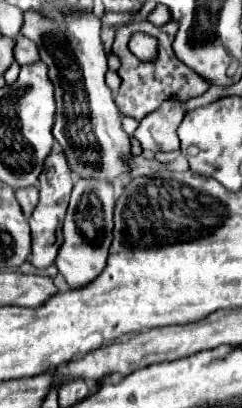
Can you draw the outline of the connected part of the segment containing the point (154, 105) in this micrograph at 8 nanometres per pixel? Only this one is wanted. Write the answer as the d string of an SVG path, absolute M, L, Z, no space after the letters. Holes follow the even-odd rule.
M171 20L163 26L155 26L149 21L141 21L117 30L112 51L121 58L121 68L119 68L121 88L115 96L115 104L117 104L121 114L135 118L135 120L143 120L147 114L157 110L161 106L161 102L167 98L189 100L193 96L201 96L203 92L207 92L207 88L209 88L207 80L203 80L203 76L195 76L195 72L191 72L191 68L187 68L187 64L179 64L179 58L173 52L171 44L173 44L178 29L178 23ZM135 32L145 32L145 34L157 38L159 46L157 46L157 58L155 60L143 62L129 50L129 38Z

